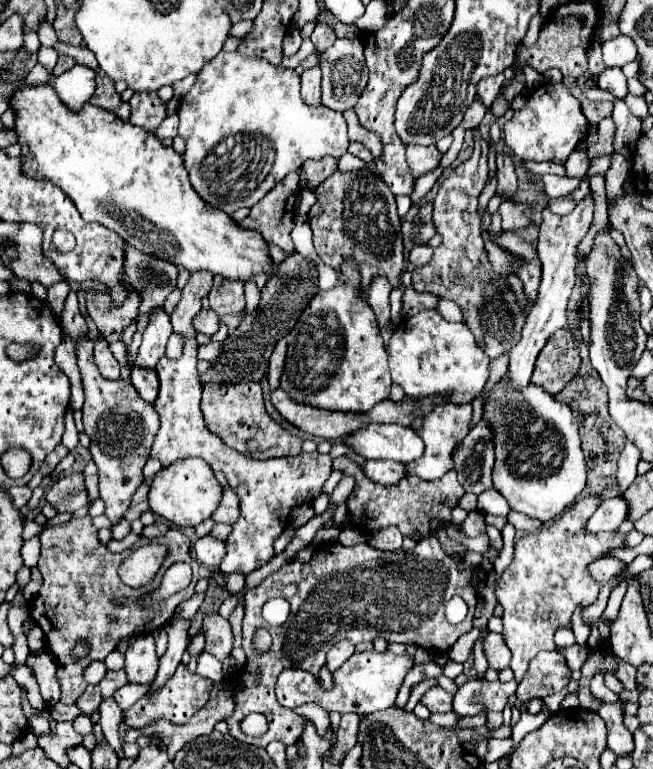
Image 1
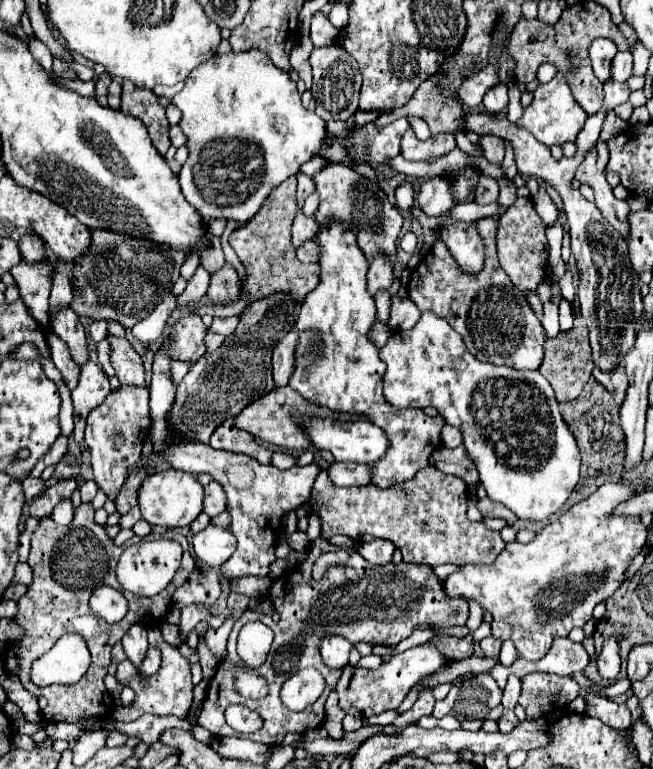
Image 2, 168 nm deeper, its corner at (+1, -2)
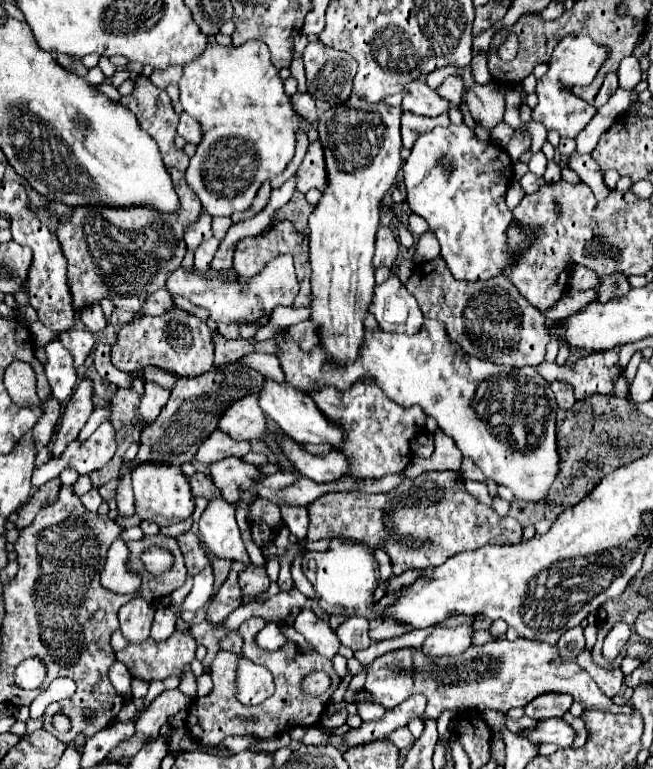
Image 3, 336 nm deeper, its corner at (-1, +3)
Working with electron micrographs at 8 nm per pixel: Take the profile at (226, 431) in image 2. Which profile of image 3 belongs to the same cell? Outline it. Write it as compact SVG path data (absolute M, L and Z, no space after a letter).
M216 429L200 447L196 459L200 463L212 463L224 457L244 457L250 451L250 443L248 441L236 441L230 435L226 435L224 431Z

